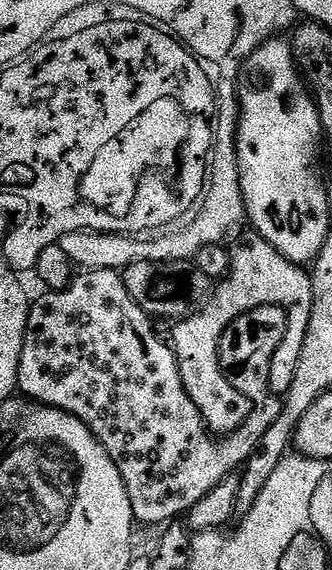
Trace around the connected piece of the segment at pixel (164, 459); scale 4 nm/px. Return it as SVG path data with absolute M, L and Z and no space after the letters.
M89 269L81 274L73 278L61 291L46 290L41 293L45 295L32 300L27 329L25 330L23 353L19 357L17 391L32 402L44 403L46 407L58 407L60 411L66 411L75 417L79 417L79 421L83 421L83 425L87 425L87 429L91 429L91 433L101 442L103 449L107 449L107 453L115 461L115 465L123 477L123 485L127 485L127 493L131 501L134 520L138 524L168 524L170 521L188 513L198 501L203 497L207 497L207 493L211 493L211 489L215 489L215 485L219 485L224 479L229 478L230 475L234 474L238 468L249 460L255 445L259 445L259 437L263 437L263 433L267 433L269 419L273 419L273 415L249 415L247 421L238 431L233 431L230 435L218 439L214 438L202 421L198 407L191 401L186 389L183 387L177 355L174 354L172 346L153 332L154 320L134 301L131 293L127 293L127 285L124 278L113 269Z

